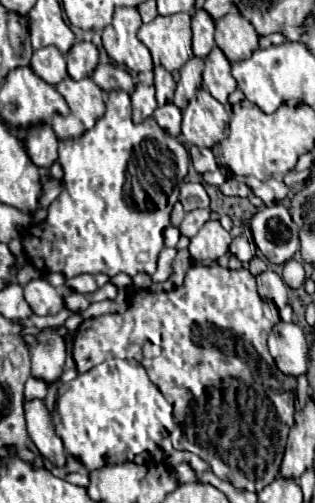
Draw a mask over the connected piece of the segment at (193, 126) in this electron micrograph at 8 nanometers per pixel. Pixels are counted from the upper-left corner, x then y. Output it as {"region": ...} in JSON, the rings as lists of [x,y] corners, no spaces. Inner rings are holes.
{"region":[[[208,92],[190,100],[188,108],[182,110],[182,136],[188,144],[200,148],[212,148],[214,144],[226,138],[228,130],[228,112],[218,100],[206,102],[212,98]],[[214,102],[214,104],[212,104]]]}

